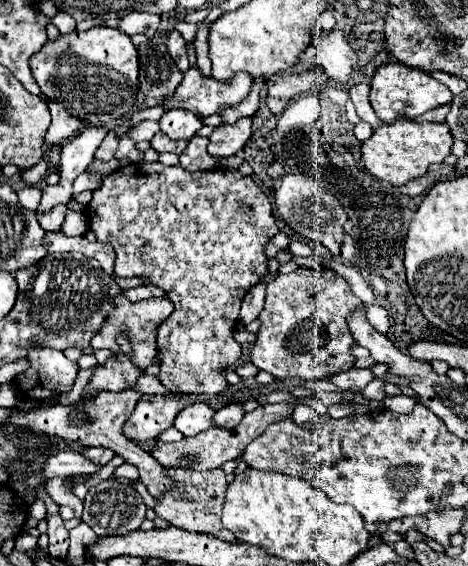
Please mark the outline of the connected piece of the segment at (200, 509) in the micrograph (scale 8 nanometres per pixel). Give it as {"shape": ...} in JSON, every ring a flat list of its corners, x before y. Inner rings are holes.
{"shape":[[172,468,172,470,166,470,166,474,176,480,176,490,158,498,158,506,154,510,160,518,168,520,172,526,182,528,186,532,212,534,220,540,236,542,236,536,232,536,232,532,222,528,218,522,220,520,220,508,224,502,224,492,228,488,228,480,226,480,226,474,222,468,208,470,208,472,188,472,184,468]]}

